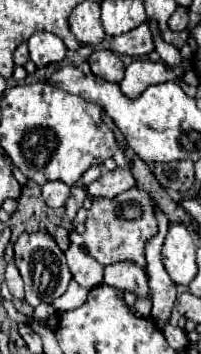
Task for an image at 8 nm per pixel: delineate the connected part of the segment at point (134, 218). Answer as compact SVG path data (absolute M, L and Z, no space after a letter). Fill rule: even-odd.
M133 187L131 191L125 191L117 195L115 199L95 199L91 209L87 211L87 221L85 221L85 233L79 235L73 231L73 219L75 219L75 207L71 211L65 211L61 217L61 227L69 231L69 241L75 243L83 253L91 255L97 259L103 267L113 265L113 263L135 263L145 271L145 243L157 235L157 223L153 217L153 199Z

